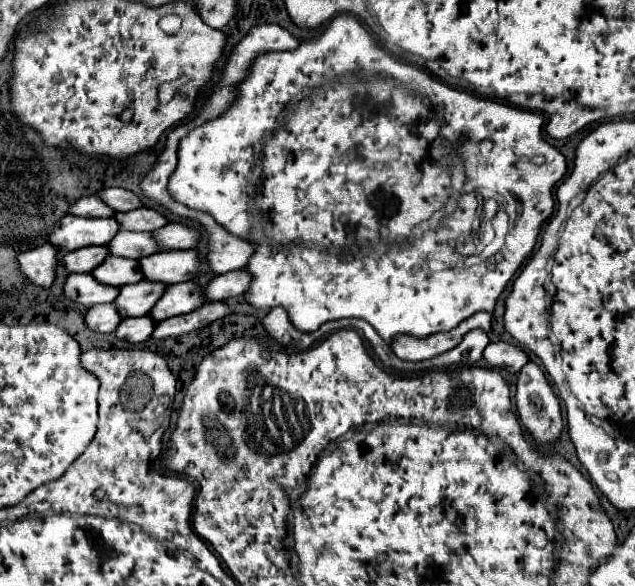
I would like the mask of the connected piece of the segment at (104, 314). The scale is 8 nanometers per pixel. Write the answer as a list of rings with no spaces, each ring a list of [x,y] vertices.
[[[115,302],[93,306],[85,314],[85,322],[95,332],[115,332],[121,320],[123,320],[123,314],[119,314],[119,310],[115,310]]]

